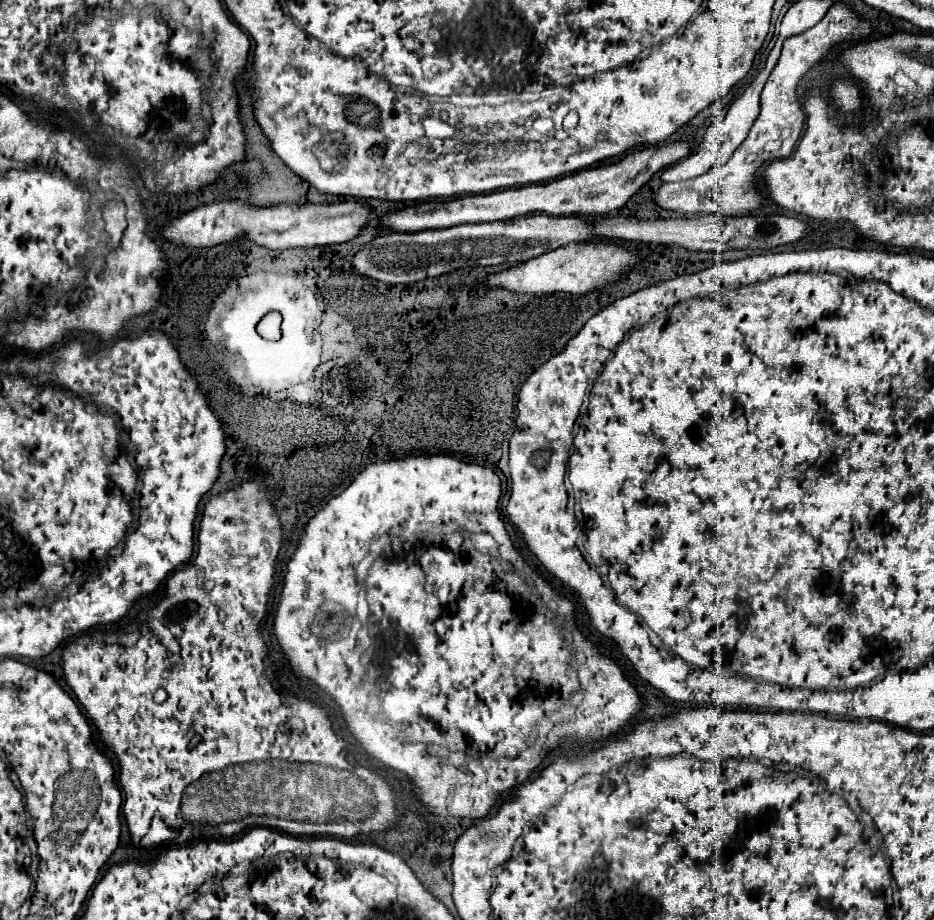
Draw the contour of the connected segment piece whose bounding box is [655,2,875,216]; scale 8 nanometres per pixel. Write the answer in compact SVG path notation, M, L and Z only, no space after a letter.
M837 2L829 8L829 12L819 24L801 34L789 36L783 42L781 58L761 92L761 114L751 126L741 146L733 152L733 156L727 160L725 166L713 166L709 172L705 172L699 178L663 184L655 196L657 206L681 214L719 214L719 216L737 216L743 212L757 210L763 202L763 196L757 192L755 184L755 176L761 164L776 158L789 158L795 152L801 137L806 115L797 95L799 80L815 64L819 64L835 44L869 38L873 30L875 30L873 24L861 18L849 4Z

